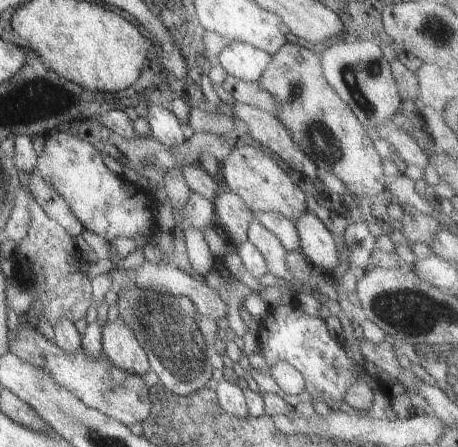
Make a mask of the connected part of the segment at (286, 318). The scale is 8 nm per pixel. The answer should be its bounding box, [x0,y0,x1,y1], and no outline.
[245,304,357,412]

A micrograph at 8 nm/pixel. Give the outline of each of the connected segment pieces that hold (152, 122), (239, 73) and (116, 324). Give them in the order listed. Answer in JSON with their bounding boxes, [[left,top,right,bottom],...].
[[143,104,185,147],[215,41,270,82],[100,317,150,376]]

